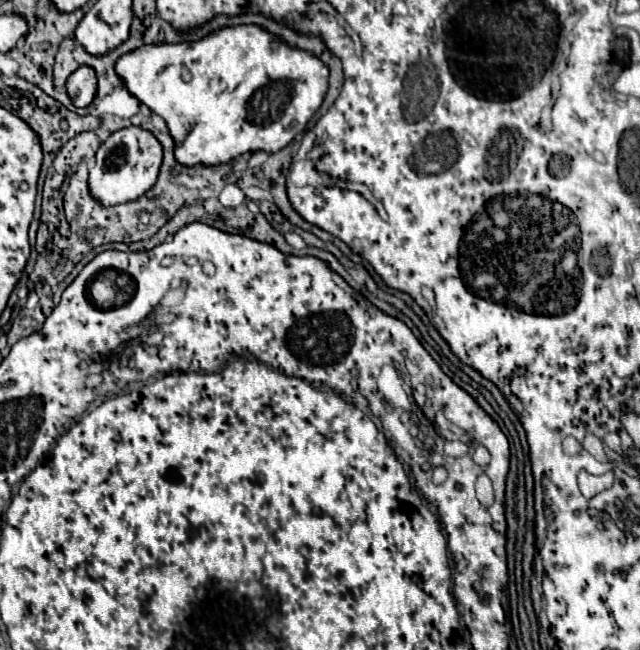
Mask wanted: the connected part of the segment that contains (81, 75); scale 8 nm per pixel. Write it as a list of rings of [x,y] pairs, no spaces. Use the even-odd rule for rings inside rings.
[[[80,66],[66,82],[68,94],[78,108],[88,106],[96,96],[96,72],[90,66]]]

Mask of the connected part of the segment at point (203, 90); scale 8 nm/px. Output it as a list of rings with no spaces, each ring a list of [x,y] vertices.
[[[256,24],[220,28],[196,42],[144,44],[122,54],[116,62],[116,72],[142,104],[166,120],[176,140],[174,154],[178,162],[186,166],[198,162],[206,162],[206,166],[228,162],[244,152],[282,150],[306,128],[328,92],[328,66],[322,58],[314,52],[284,44]]]

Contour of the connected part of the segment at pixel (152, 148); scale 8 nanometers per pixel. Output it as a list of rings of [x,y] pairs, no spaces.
[[[142,126],[122,128],[110,134],[110,138],[102,142],[102,146],[98,148],[96,166],[90,170],[90,192],[102,204],[110,206],[132,202],[134,198],[140,198],[146,190],[150,190],[156,184],[160,164],[162,164],[162,144],[150,130]]]

